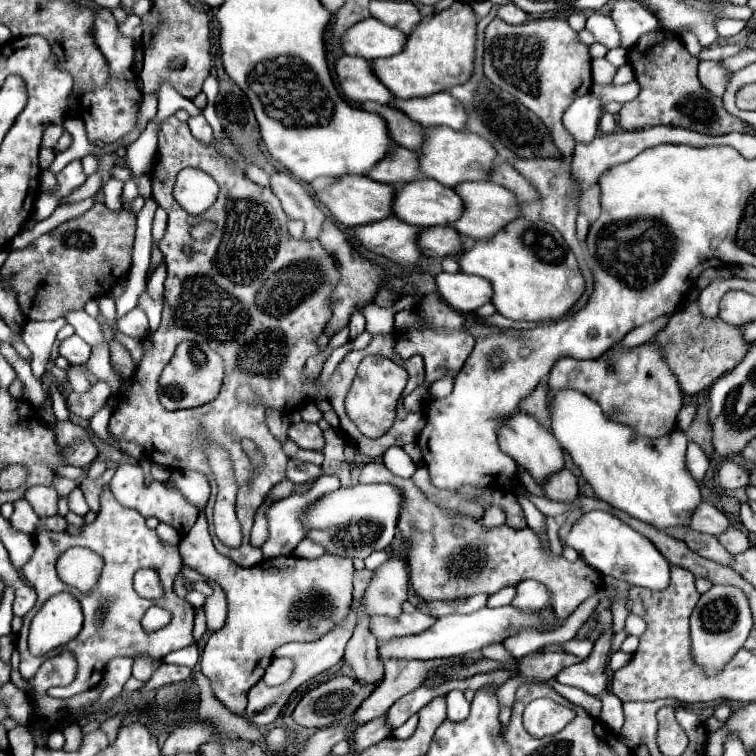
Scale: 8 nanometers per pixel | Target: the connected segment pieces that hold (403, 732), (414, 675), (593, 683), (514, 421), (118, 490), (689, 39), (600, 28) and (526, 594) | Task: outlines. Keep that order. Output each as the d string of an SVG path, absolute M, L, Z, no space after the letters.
M414 714L414 716L412 716L412 718L408 718L402 726L398 726L392 734L394 734L396 738L400 738L400 740L406 740L406 738L410 738L410 736L414 734L416 724L418 724L418 718L416 718L416 714Z
M386 658L382 660L384 670L386 670L386 680L374 690L372 696L368 696L360 710L356 710L354 720L358 724L366 724L382 714L388 712L388 708L402 698L404 694L412 692L414 688L422 686L426 676L430 674L430 668L434 664L448 664L448 660L396 660L396 658Z
M606 632L604 636L600 636L600 640L594 644L592 654L586 660L564 668L556 676L556 680L560 684L580 688L586 694L596 696L596 698L606 694L608 692L606 662L608 662L608 654L610 654L610 640L612 640L612 632Z
M516 412L510 420L508 420L508 426L502 426L498 430L498 444L502 448L502 452L506 452L508 456L512 456L516 460L516 464L520 468L524 468L538 486L544 486L544 482L560 472L564 468L564 452L558 444L558 440L554 438L552 432L544 430L530 414L526 412Z
M120 464L118 470L116 470L116 476L110 482L110 490L112 490L114 498L122 506L138 510L144 518L156 516L160 522L166 522L166 524L174 526L180 534L188 532L192 528L196 516L198 516L198 508L192 506L190 502L186 502L178 490L168 488L162 482L154 482L150 486L146 486L144 482L140 482L140 466L136 466L136 464Z
M686 32L684 36L682 36L682 42L684 42L684 46L686 46L686 50L692 54L692 56L698 56L698 52L702 50L702 46L700 46L700 42L698 42L698 38L694 36L694 32Z
M590 14L586 22L586 30L594 34L594 38L604 44L606 48L618 48L620 46L620 34L616 30L616 24L610 16L602 14Z
M526 580L516 586L514 596L516 608L544 608L550 606L550 594L536 580Z

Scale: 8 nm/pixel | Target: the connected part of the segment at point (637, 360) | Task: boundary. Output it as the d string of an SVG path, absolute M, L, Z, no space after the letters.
M646 342L634 348L614 346L606 358L596 360L576 360L576 358L558 358L550 376L548 376L548 400L562 388L572 388L596 404L610 420L630 426L636 436L644 438L662 438L674 430L676 414L682 408L682 392L678 380L668 368L662 350L654 342Z

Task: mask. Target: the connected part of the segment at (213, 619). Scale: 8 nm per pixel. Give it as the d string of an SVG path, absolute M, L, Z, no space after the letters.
M208 582L214 588L214 594L210 598L206 598L204 604L204 612L206 612L206 626L210 632L220 630L224 626L226 620L226 598L220 586L216 586L214 582Z

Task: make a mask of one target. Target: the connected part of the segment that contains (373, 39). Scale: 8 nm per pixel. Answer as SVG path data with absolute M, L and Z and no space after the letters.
M366 18L354 24L342 38L342 48L346 54L360 56L366 60L394 56L402 52L404 44L406 44L404 32L374 18Z

